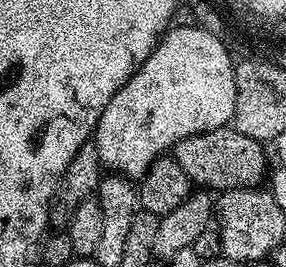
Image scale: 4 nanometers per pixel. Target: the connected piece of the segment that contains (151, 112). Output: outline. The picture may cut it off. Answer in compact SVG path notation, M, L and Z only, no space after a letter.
M189 28L175 30L175 34L167 37L167 42L153 48L137 73L115 93L109 104L105 104L105 112L101 112L93 143L102 165L108 171L138 180L155 158L164 157L181 140L228 125L234 119L236 104L237 80L231 82L231 62L227 62L223 46L219 46L211 34L199 34L199 30Z

